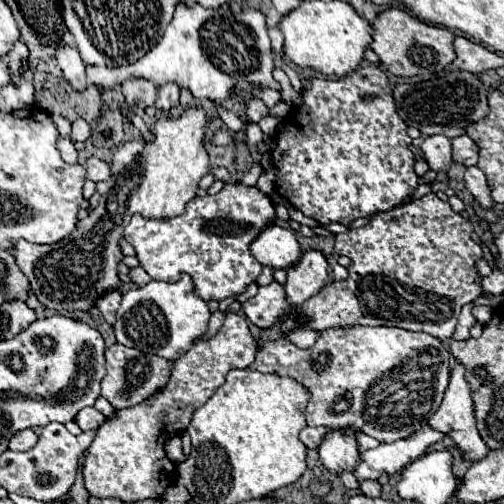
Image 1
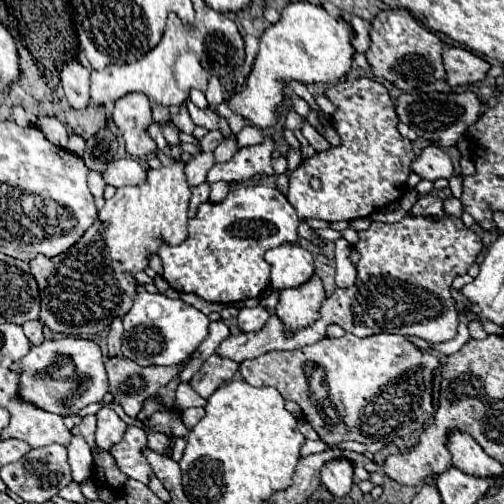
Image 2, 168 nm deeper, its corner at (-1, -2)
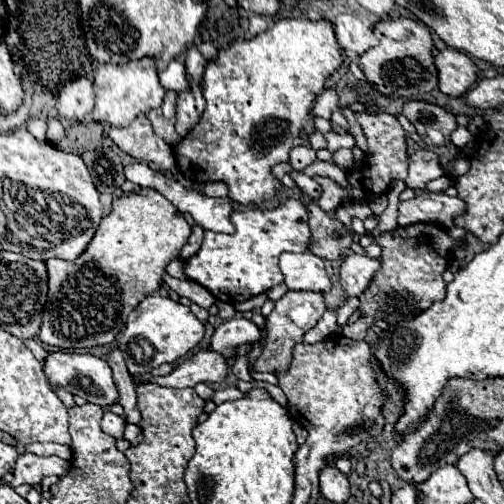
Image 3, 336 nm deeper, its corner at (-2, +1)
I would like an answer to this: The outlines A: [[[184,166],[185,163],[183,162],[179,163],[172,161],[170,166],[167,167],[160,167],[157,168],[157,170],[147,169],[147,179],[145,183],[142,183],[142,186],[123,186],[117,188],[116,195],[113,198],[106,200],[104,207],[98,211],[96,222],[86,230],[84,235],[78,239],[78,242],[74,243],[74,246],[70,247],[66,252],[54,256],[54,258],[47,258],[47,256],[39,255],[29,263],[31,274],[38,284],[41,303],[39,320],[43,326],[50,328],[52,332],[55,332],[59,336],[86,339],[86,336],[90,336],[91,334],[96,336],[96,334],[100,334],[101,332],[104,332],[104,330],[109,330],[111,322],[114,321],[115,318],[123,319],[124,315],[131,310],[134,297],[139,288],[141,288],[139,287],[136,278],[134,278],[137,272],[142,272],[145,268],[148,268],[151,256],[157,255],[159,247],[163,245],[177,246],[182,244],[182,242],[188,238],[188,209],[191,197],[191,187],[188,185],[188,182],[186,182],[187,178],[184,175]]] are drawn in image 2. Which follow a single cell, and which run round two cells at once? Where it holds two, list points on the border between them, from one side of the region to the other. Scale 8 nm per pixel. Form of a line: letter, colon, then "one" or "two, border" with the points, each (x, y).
A: one

